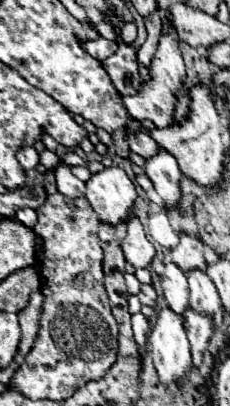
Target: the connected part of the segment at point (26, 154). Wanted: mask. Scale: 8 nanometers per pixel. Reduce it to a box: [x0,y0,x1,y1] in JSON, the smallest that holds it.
[16,146,38,170]

